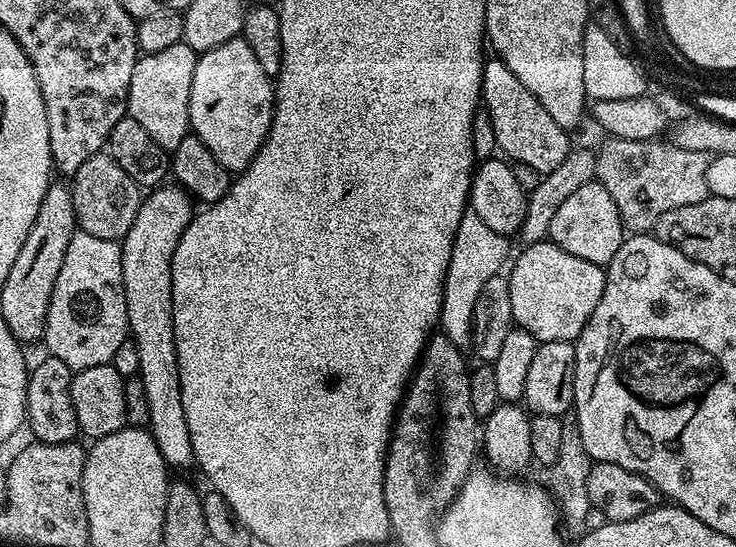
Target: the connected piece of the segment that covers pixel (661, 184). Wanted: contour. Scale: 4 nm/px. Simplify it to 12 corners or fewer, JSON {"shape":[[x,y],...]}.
{"shape":[[605,139],[596,180],[648,234],[710,195],[712,156],[663,139]]}

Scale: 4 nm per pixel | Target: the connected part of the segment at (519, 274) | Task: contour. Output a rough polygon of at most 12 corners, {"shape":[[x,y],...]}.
{"shape":[[551,240],[507,273],[515,327],[575,341],[602,302],[601,265]]}

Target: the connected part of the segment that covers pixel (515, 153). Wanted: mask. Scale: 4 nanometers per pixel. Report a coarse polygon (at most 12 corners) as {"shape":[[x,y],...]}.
{"shape":[[485,59],[480,90],[499,151],[542,174],[562,166],[569,133]]}

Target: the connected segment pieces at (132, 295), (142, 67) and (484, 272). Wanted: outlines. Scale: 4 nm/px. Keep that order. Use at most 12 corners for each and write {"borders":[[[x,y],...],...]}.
{"borders":[[[157,186],[120,244],[130,339],[169,469],[193,463],[172,263],[193,197]],[[198,53],[141,55],[127,115],[171,154],[190,132]],[[465,211],[444,275],[439,331],[472,343],[474,306],[509,263],[509,237]]]}

